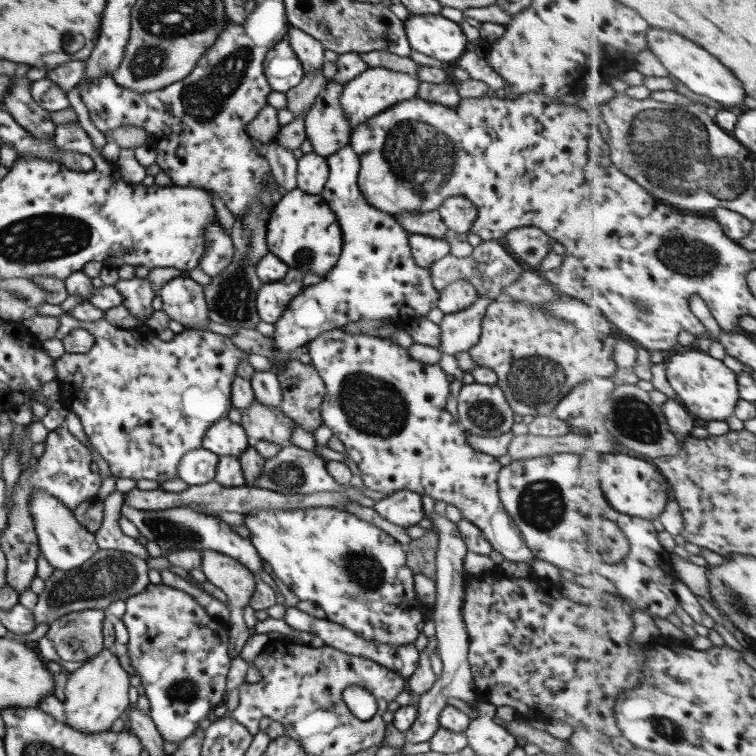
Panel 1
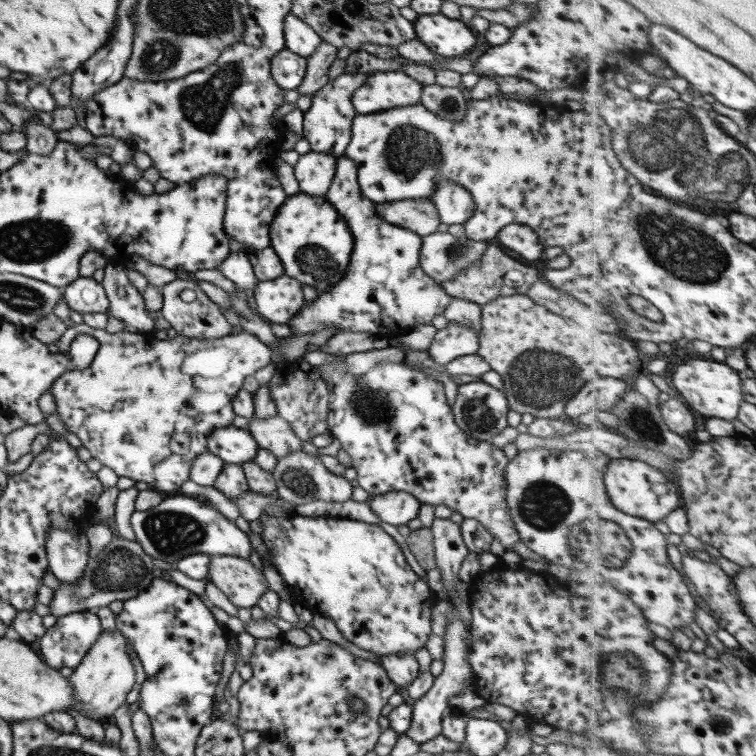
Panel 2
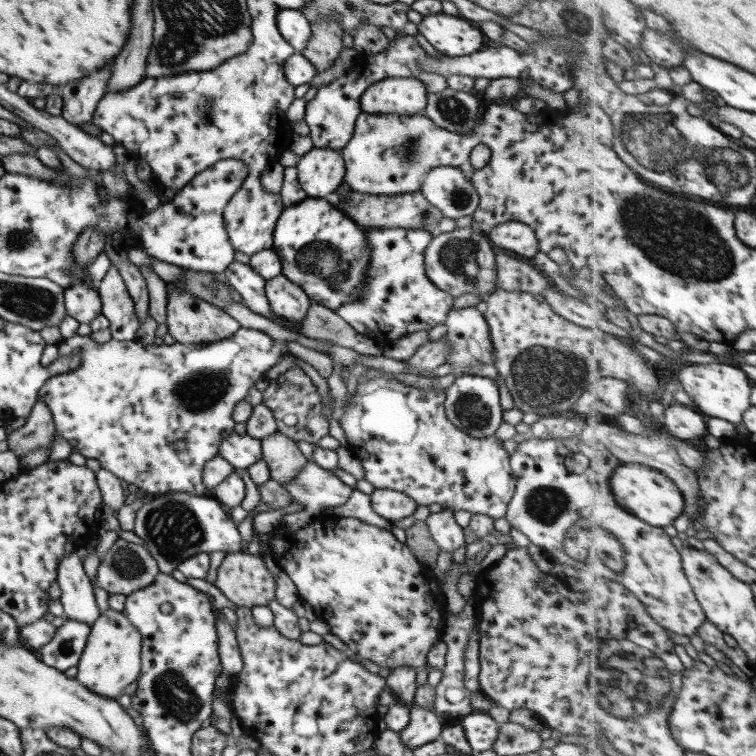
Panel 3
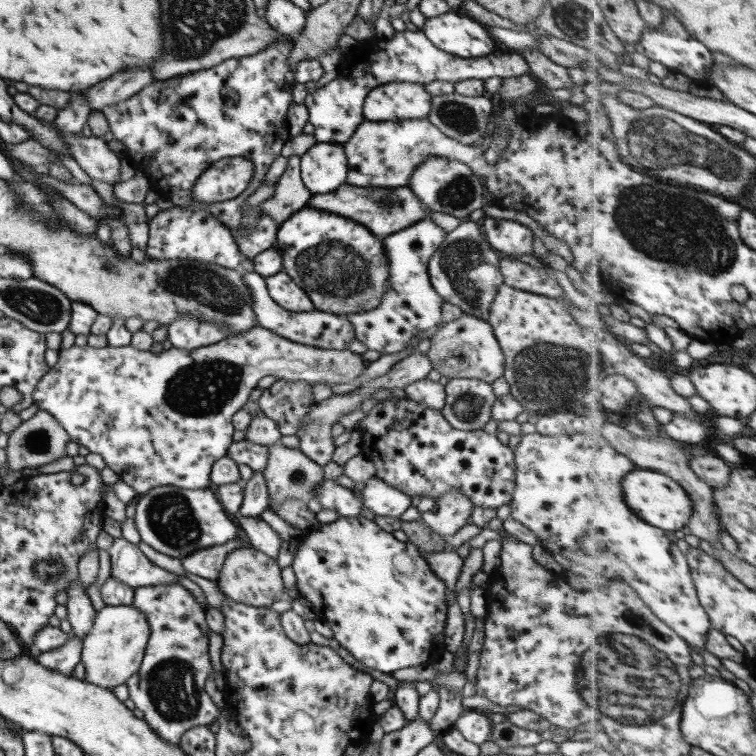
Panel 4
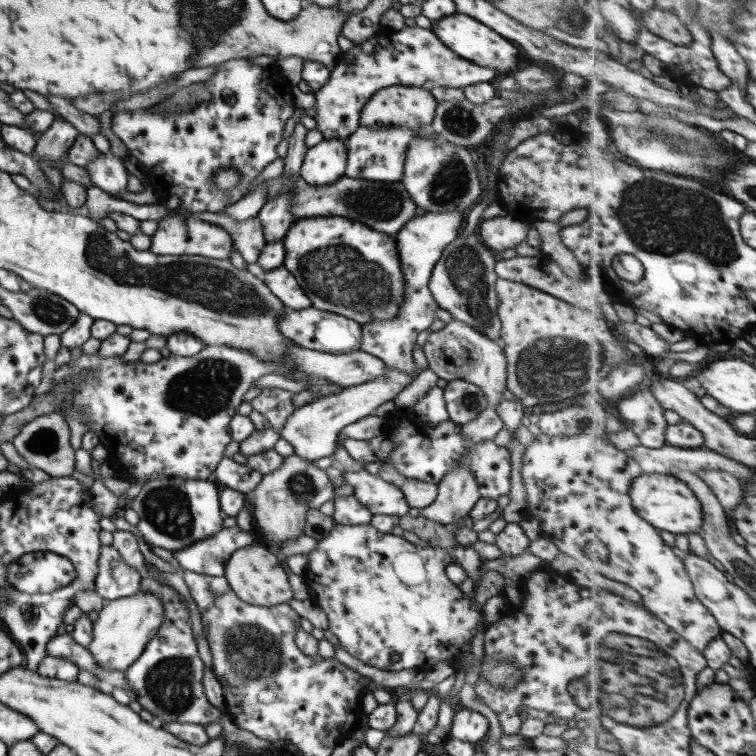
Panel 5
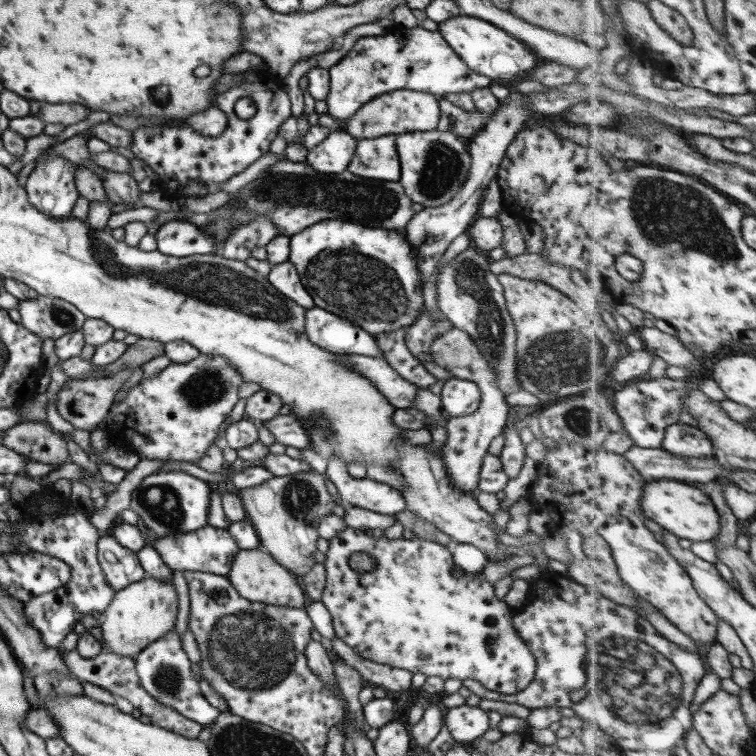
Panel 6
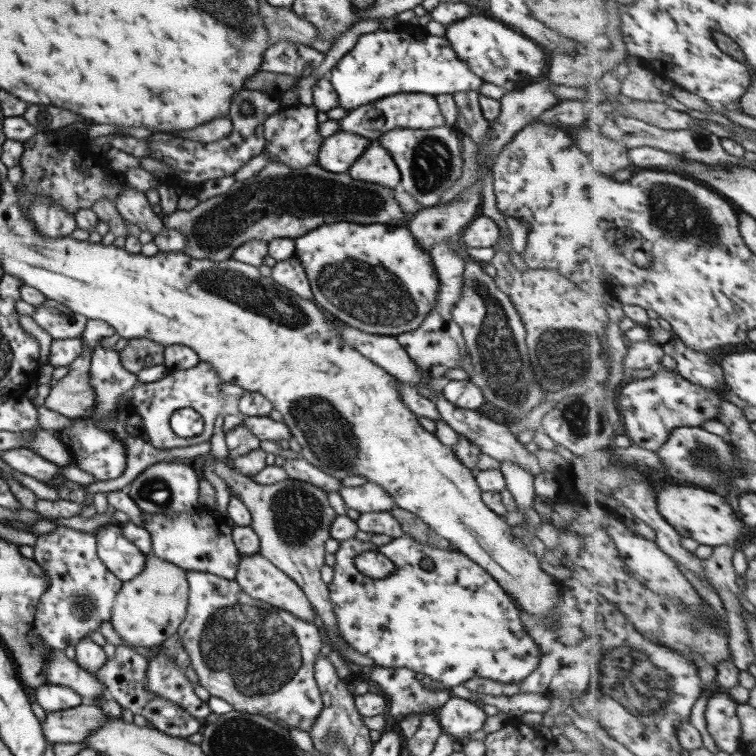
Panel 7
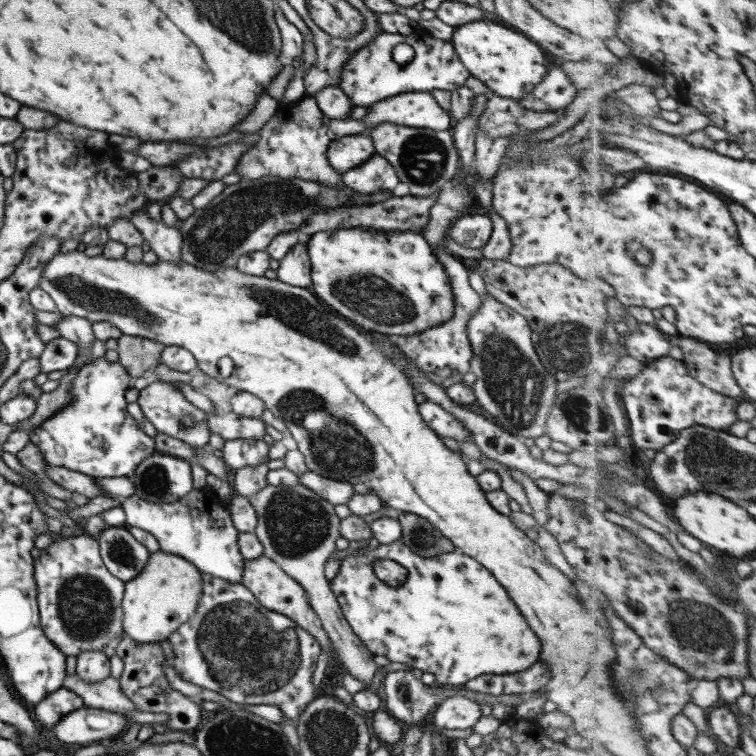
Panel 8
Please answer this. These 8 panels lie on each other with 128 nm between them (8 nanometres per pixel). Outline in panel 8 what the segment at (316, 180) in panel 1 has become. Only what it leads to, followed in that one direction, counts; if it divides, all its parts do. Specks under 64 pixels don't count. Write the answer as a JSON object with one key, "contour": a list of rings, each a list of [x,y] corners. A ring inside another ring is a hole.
{"contour":[[[350,134],[331,140],[326,158],[330,166],[342,174],[351,168],[360,166],[374,154],[376,153],[373,141],[368,134]]]}

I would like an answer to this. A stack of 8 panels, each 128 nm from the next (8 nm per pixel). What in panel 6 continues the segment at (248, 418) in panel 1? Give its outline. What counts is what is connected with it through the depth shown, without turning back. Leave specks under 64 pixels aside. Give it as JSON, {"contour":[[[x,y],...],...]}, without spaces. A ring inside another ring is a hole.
{"contour":[[[316,471],[296,472],[288,476],[273,476],[270,480],[252,488],[242,488],[240,499],[248,520],[258,534],[260,547],[286,568],[295,577],[305,577],[314,564],[314,555],[318,542],[318,521],[324,516],[332,515],[332,509],[337,505],[333,499],[334,491],[328,487],[326,476]]]}

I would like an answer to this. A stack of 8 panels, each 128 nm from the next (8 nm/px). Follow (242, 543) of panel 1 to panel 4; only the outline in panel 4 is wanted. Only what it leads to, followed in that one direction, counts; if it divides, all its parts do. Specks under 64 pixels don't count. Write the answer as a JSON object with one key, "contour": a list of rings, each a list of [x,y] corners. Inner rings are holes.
{"contour":[[[156,486],[143,495],[136,504],[134,516],[141,542],[166,556],[182,560],[192,552],[226,544],[240,532],[232,516],[225,512],[216,494],[209,488],[184,490],[176,486]]]}

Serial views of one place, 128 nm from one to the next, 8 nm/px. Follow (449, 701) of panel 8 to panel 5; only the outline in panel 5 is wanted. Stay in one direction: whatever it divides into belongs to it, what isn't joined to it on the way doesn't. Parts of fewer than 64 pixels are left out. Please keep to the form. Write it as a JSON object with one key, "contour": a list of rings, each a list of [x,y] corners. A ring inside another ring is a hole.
{"contour":[[[459,707],[453,716],[451,737],[480,745],[489,734],[489,720],[480,712]]]}

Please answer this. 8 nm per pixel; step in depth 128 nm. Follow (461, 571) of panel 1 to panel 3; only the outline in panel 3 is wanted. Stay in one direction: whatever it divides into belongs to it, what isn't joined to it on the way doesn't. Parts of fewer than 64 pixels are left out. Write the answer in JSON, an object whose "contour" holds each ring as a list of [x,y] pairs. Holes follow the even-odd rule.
{"contour":[[[443,508],[441,512],[431,513],[425,520],[438,548],[450,554],[465,544],[464,530],[454,520],[454,512],[454,509]],[[416,704],[410,708],[409,723],[399,735],[401,742],[414,750],[423,744],[439,739],[444,724],[437,717],[433,708],[422,708]]]}

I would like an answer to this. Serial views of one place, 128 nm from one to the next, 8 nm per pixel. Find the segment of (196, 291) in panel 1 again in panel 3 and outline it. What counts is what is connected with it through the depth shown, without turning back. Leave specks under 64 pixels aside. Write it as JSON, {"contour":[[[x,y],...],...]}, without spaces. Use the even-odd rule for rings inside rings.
{"contour":[[[167,284],[167,319],[168,332],[176,339],[176,343],[202,344],[212,343],[232,336],[241,326],[226,311],[213,304],[192,297],[176,284]]]}

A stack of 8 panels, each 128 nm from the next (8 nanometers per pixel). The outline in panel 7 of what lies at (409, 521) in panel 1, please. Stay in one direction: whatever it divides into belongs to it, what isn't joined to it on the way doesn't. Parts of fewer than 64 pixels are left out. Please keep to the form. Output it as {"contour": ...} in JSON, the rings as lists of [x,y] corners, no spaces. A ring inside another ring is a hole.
{"contour":[[[368,480],[364,485],[346,488],[340,487],[338,491],[345,501],[346,507],[356,510],[362,514],[366,512],[390,512],[396,508],[394,499],[388,495],[376,482]]]}

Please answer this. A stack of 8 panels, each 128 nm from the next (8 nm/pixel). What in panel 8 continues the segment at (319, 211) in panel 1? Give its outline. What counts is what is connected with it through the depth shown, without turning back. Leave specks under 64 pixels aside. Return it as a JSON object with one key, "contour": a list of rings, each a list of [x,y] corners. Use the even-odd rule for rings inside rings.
{"contour":[[[356,226],[323,230],[308,237],[310,290],[349,322],[394,337],[424,332],[453,317],[455,302],[449,276],[419,232]]]}

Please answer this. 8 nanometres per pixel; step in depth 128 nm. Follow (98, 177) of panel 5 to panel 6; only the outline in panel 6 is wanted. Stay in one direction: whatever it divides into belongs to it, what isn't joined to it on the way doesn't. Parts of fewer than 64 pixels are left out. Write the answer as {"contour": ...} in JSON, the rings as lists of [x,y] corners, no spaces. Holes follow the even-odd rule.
{"contour":[[[107,171],[108,175],[102,182],[109,200],[115,204],[129,204],[129,208],[133,208],[133,204],[138,207],[140,205],[138,196],[141,190],[135,177],[130,173]]]}

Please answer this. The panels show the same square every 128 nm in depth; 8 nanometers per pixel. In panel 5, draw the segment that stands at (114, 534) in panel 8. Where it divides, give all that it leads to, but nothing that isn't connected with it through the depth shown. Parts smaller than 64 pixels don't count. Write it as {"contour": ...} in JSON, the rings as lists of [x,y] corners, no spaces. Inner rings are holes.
{"contour":[[[102,545],[95,591],[106,601],[131,597],[139,592],[142,578],[130,568],[112,545]]]}

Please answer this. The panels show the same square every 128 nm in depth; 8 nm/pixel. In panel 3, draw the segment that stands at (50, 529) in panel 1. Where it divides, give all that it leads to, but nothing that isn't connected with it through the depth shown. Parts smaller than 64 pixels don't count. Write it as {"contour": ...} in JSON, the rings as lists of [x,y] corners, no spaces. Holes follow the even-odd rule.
{"contour":[[[76,551],[64,555],[58,565],[56,578],[61,588],[60,602],[64,608],[64,617],[91,626],[101,612],[95,601],[93,584],[84,571],[84,562]]]}

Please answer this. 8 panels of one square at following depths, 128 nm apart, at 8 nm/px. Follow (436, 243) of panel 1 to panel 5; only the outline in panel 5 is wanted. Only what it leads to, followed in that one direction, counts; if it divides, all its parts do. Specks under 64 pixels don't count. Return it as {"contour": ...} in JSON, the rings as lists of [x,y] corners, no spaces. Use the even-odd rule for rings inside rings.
{"contour":[[[462,231],[459,233],[459,236],[457,236],[443,251],[442,251],[442,256],[440,257],[440,260],[438,260],[438,262],[434,265],[434,268],[432,269],[432,274],[429,280],[429,290],[430,293],[432,293],[432,297],[434,297],[434,300],[438,303],[439,308],[444,308],[444,310],[447,310],[448,312],[450,312],[450,314],[452,314],[453,318],[460,321],[460,322],[465,322],[466,324],[468,324],[468,326],[473,326],[476,330],[480,330],[482,334],[485,334],[488,338],[491,338],[494,342],[497,342],[498,345],[503,346],[503,342],[502,342],[502,338],[501,338],[501,328],[502,328],[502,321],[500,320],[500,317],[498,316],[498,296],[496,294],[496,281],[497,278],[499,277],[496,273],[495,273],[495,264],[498,261],[498,257],[497,255],[494,253],[494,251],[492,249],[490,249],[488,246],[486,246],[482,241],[481,238],[479,237],[479,233],[476,231],[474,232],[472,235],[466,235],[466,237],[460,237],[460,234],[462,233]]]}

